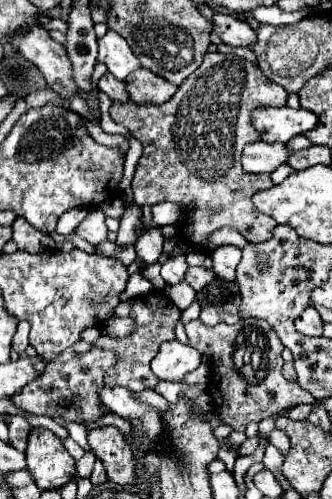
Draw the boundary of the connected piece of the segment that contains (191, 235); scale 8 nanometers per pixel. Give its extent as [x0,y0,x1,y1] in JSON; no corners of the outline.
[109,52,287,250]

